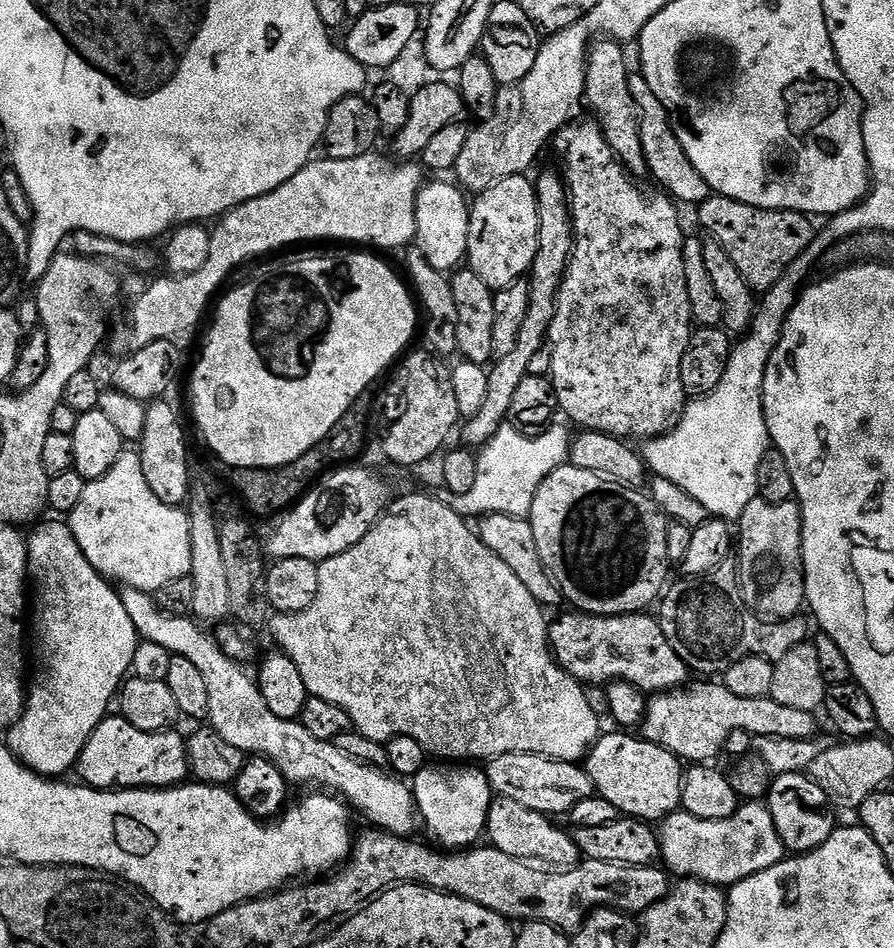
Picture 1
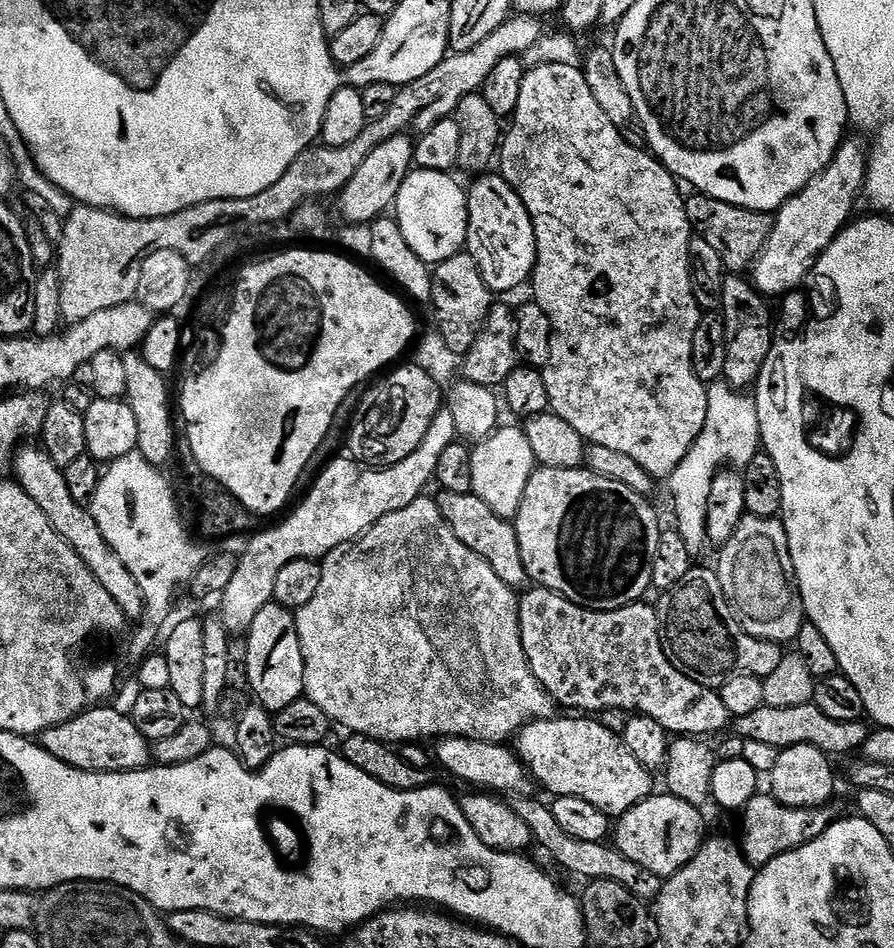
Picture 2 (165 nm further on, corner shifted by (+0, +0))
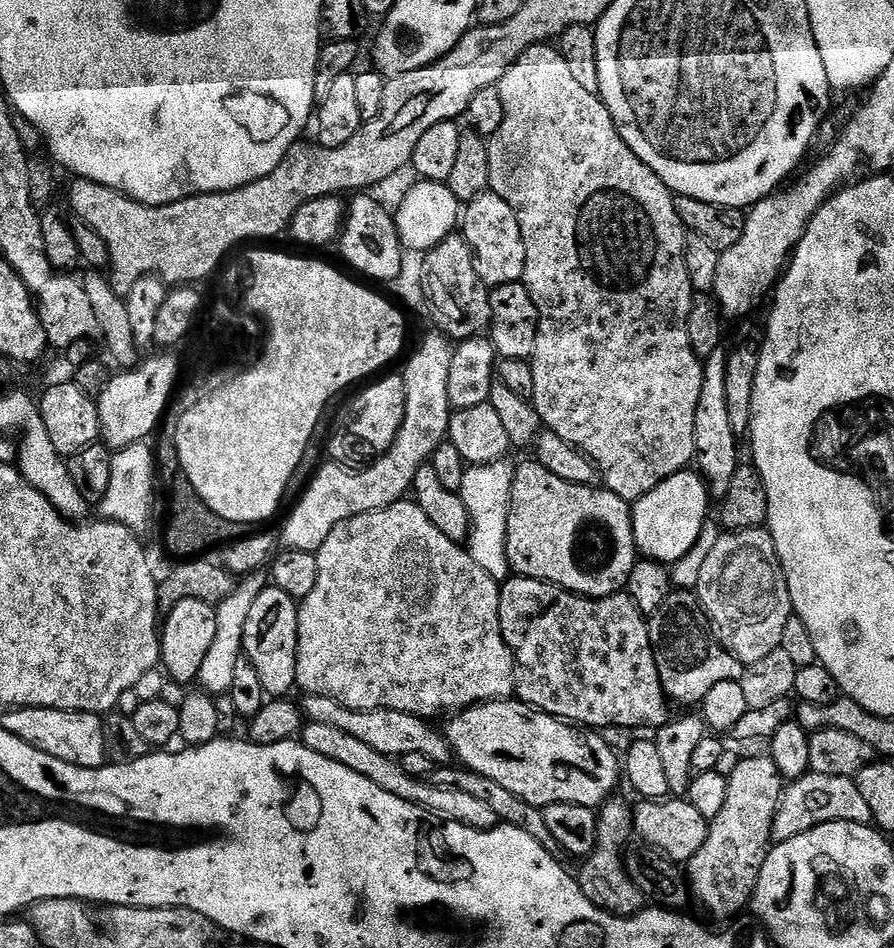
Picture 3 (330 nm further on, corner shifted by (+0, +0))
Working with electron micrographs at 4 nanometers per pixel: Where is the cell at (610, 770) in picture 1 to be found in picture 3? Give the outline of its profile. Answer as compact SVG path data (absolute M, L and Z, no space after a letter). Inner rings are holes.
M515 698L492 700L488 704L475 704L472 708L455 713L448 728L443 729L452 755L463 767L498 782L498 786L518 794L522 802L543 810L551 804L577 804L596 810L613 799L615 790L622 784L622 760L603 740L599 731L573 726L567 720L559 720L545 712L539 712L529 704L521 704Z

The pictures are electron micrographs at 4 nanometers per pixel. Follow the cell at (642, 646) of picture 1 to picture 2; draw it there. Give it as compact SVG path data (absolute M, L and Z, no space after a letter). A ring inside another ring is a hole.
M532 586L519 597L518 622L522 650L530 670L559 707L561 704L564 708L577 708L580 714L597 714L617 708L627 714L654 718L654 722L680 738L712 738L715 732L723 733L727 724L729 727L730 717L722 706L719 691L686 678L670 659L662 643L658 614L651 603L637 602L618 610L595 612L570 602L549 588Z

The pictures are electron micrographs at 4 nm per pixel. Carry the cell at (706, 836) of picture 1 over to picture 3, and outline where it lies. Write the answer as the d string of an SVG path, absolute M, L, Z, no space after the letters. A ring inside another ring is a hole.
M809 771L807 776L791 781L780 795L780 805L772 823L772 839L779 842L798 838L798 834L806 834L806 830L814 830L814 826L822 826L826 822L871 825L870 805L863 800L862 790L858 790L853 777L831 776Z

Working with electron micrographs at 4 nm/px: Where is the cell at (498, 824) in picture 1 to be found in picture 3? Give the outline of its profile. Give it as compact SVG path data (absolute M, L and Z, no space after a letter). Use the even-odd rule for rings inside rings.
M322 722L305 723L302 729L302 742L310 750L314 750L314 754L322 754L322 758L339 762L341 766L354 770L354 774L362 774L362 778L370 778L370 782L374 782L374 786L382 786L386 794L394 794L394 798L402 798L402 802L410 802L434 814L440 820L458 822L479 832L488 832L491 828L497 827L498 821L490 805L472 797L471 794L465 794L459 790L442 790L427 779L419 780L406 774L406 770L402 770L399 759L378 754L378 750L365 746L362 742L358 742L358 738L345 734L335 726L322 726Z

